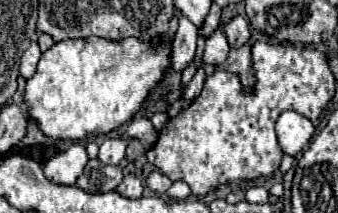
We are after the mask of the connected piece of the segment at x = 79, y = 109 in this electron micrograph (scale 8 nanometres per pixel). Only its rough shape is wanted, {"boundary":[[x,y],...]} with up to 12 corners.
{"boundary":[[135,38],[65,40],[27,80],[29,118],[85,142],[129,122],[169,66]]}

